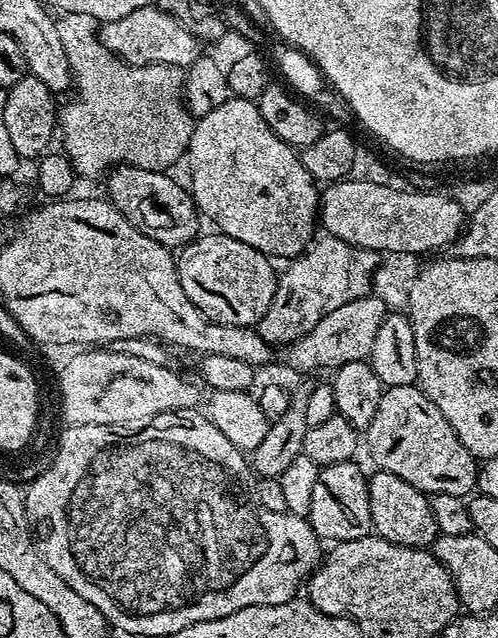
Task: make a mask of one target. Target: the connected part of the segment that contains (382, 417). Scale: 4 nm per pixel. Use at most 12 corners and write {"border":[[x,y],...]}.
{"border":[[418,384],[384,388],[365,449],[428,495],[467,499],[480,462]]}

